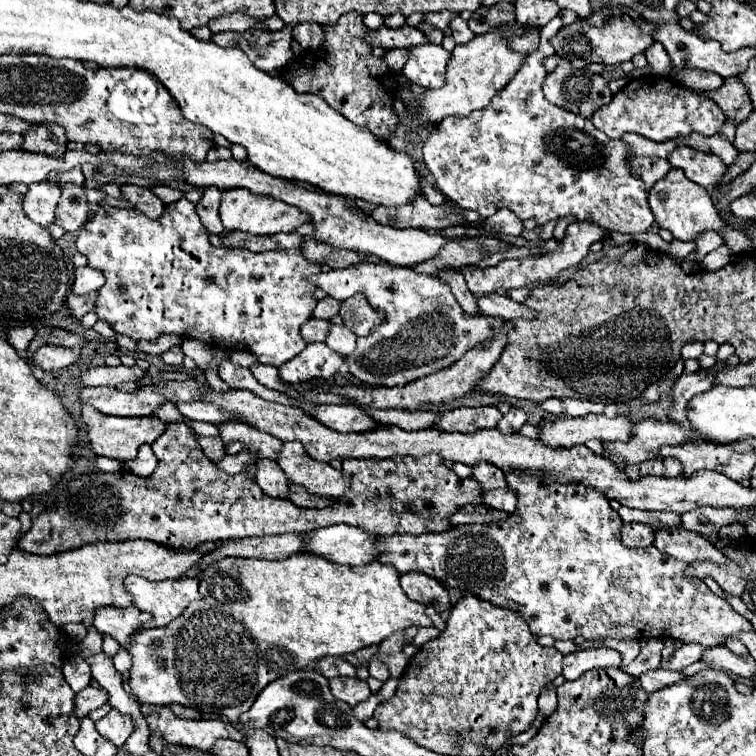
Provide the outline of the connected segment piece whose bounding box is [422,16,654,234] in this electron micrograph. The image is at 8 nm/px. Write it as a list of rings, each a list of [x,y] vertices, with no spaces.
[[[556,16],[540,30],[538,50],[526,56],[516,78],[512,78],[512,82],[508,82],[508,86],[504,86],[486,108],[474,110],[464,118],[444,118],[424,142],[424,162],[448,200],[456,202],[460,208],[478,212],[482,218],[492,216],[500,208],[508,208],[520,220],[534,218],[538,224],[546,224],[552,218],[574,216],[580,222],[594,222],[612,232],[642,234],[652,226],[654,216],[648,206],[644,182],[630,174],[628,144],[624,140],[606,138],[588,118],[558,108],[542,94],[542,82],[546,76],[542,60],[554,54],[548,38],[560,28],[562,18]]]

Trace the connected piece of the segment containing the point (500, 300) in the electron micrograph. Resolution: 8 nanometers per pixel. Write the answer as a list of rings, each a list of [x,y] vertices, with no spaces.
[[[496,292],[480,296],[478,298],[478,306],[480,306],[482,314],[502,316],[504,320],[510,320],[510,318],[532,318],[534,316],[534,312],[530,308],[514,302],[508,296],[500,296]]]

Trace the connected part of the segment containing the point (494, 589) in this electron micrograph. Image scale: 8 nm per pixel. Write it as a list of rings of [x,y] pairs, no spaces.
[[[512,472],[506,474],[506,482],[508,488],[516,492],[518,496],[518,508],[514,514],[510,514],[504,522],[494,522],[494,524],[460,524],[460,526],[452,526],[452,530],[440,532],[440,534],[420,534],[420,536],[412,536],[412,534],[392,534],[392,536],[384,536],[380,538],[380,562],[382,564],[392,564],[400,574],[402,572],[424,572],[436,580],[440,580],[444,586],[448,588],[458,588],[458,590],[466,590],[472,592],[474,596],[494,604],[494,606],[502,606],[502,608],[510,608],[514,612],[518,612],[530,626],[530,632],[534,636],[554,636],[556,640],[574,640],[576,636],[584,636],[586,640],[600,640],[600,638],[618,638],[618,640],[650,640],[650,638],[676,638],[682,640],[684,644],[688,642],[696,642],[702,644],[706,648],[710,646],[718,646],[722,644],[728,636],[736,634],[736,632],[744,632],[744,630],[754,630],[752,624],[740,616],[738,612],[732,610],[732,606],[716,596],[702,580],[696,578],[688,578],[686,576],[686,562],[676,562],[674,558],[668,558],[668,554],[662,554],[660,550],[656,550],[654,546],[648,548],[640,548],[640,550],[632,550],[626,548],[620,542],[620,528],[622,528],[622,520],[618,516],[618,512],[614,512],[608,504],[608,498],[604,498],[604,494],[600,494],[596,488],[592,486],[584,486],[584,484],[560,484],[554,482],[548,476],[536,476],[536,474],[524,474],[524,472]]]

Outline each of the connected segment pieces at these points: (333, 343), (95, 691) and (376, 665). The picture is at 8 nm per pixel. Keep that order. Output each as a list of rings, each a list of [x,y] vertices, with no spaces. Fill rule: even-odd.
[[[330,322],[328,328],[328,336],[326,336],[326,344],[336,350],[342,356],[348,356],[354,352],[356,348],[356,336],[352,330],[348,330],[344,324],[334,324]]]
[[[86,686],[84,690],[80,690],[74,698],[74,714],[78,718],[88,716],[92,710],[100,708],[102,704],[108,702],[108,692],[102,688],[94,688],[94,686]]]
[[[372,658],[372,660],[370,660],[368,672],[370,672],[370,676],[372,676],[372,678],[376,678],[376,680],[380,680],[380,682],[386,682],[386,680],[390,678],[388,668],[386,668],[380,660],[376,660],[376,658]]]

